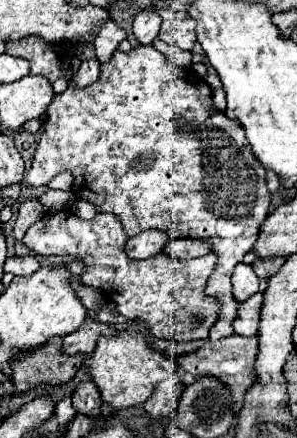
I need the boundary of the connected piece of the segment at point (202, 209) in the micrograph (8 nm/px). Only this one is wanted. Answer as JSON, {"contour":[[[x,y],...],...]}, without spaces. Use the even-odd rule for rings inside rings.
{"contour":[[[139,45],[135,49],[131,49],[129,53],[115,53],[113,59],[109,63],[103,63],[101,65],[101,75],[99,79],[91,85],[91,87],[85,87],[85,89],[79,89],[75,85],[69,85],[65,93],[61,95],[55,95],[53,103],[49,105],[47,109],[47,121],[45,121],[45,133],[41,135],[39,143],[37,143],[37,151],[35,151],[35,157],[33,157],[33,165],[31,169],[27,171],[27,183],[29,187],[33,185],[47,185],[59,171],[65,171],[69,169],[75,177],[73,181],[73,191],[85,199],[85,201],[91,201],[97,211],[107,211],[107,213],[115,213],[121,223],[123,223],[123,229],[129,237],[149,229],[149,227],[157,227],[157,229],[165,229],[171,233],[173,239],[183,239],[183,237],[199,237],[199,239],[205,239],[205,241],[213,241],[213,253],[217,253],[219,261],[207,281],[207,289],[205,293],[207,295],[213,295],[221,301],[221,313],[219,313],[219,319],[217,323],[213,325],[211,329],[211,335],[209,339],[211,341],[221,341],[225,337],[231,337],[235,335],[233,331],[233,321],[237,317],[237,303],[233,301],[233,293],[231,293],[231,273],[233,273],[233,267],[243,261],[243,255],[255,245],[257,237],[259,237],[259,227],[261,223],[265,221],[267,213],[269,213],[269,205],[271,205],[271,193],[267,189],[267,183],[265,183],[265,167],[257,161],[257,157],[253,157],[253,151],[249,149],[249,141],[245,141],[245,129],[241,129],[241,125],[237,125],[237,121],[225,117],[225,113],[217,111],[213,107],[213,101],[211,101],[211,87],[205,83],[205,79],[201,79],[199,75],[195,75],[195,71],[191,69],[183,69],[183,67],[175,67],[163,53],[159,53],[155,47],[151,45]]]}

